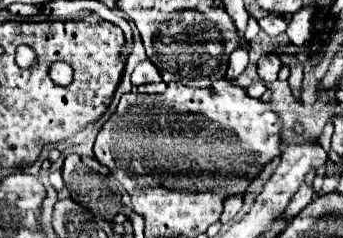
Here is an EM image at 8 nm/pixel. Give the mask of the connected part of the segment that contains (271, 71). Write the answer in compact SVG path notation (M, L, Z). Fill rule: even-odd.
M264 54L264 56L258 60L258 76L260 76L266 84L270 84L270 82L274 82L274 80L278 78L280 66L282 66L282 62L280 62L278 56L274 56L274 54Z

